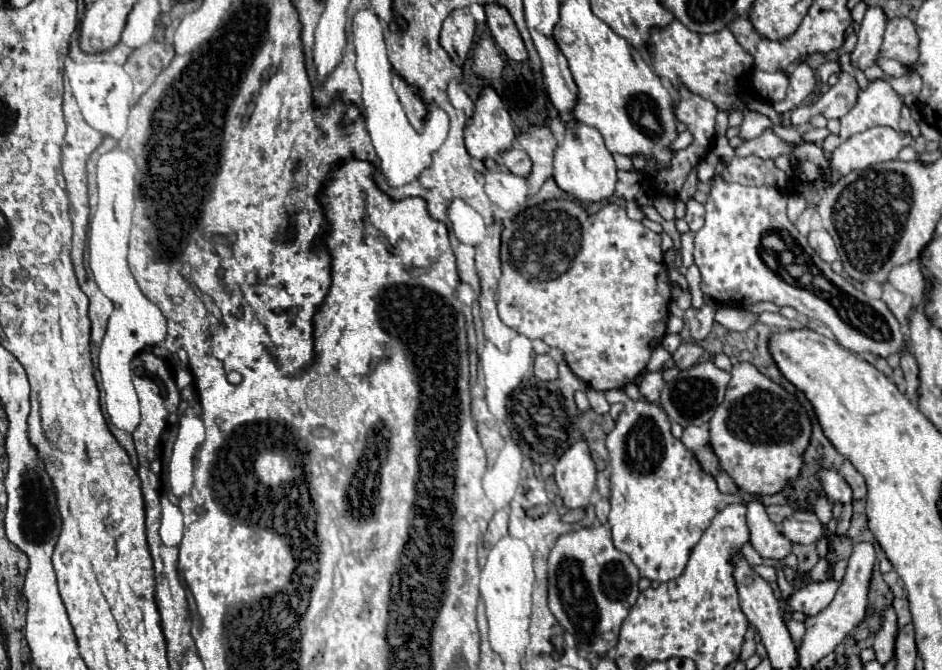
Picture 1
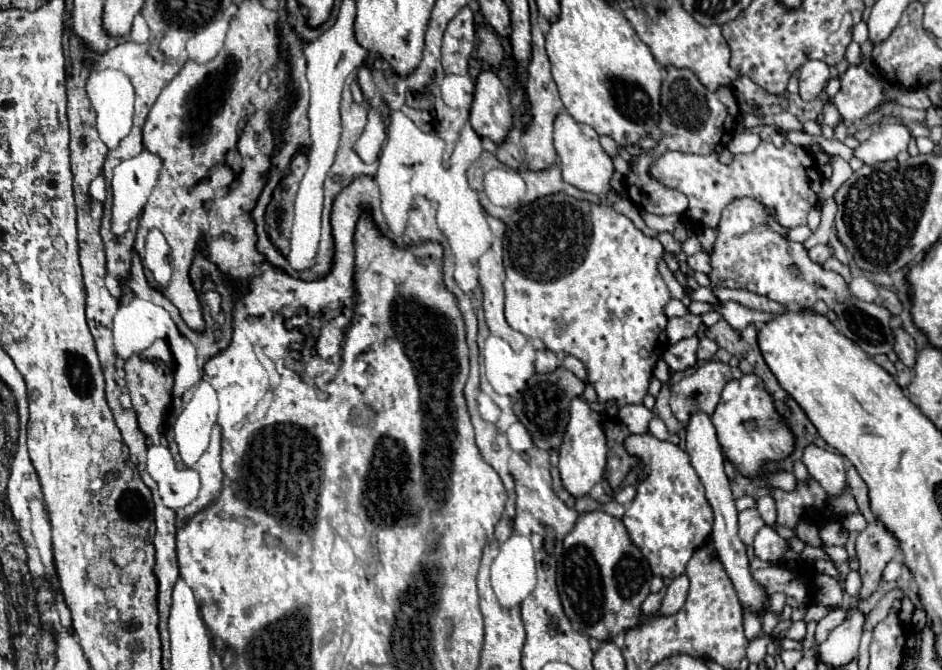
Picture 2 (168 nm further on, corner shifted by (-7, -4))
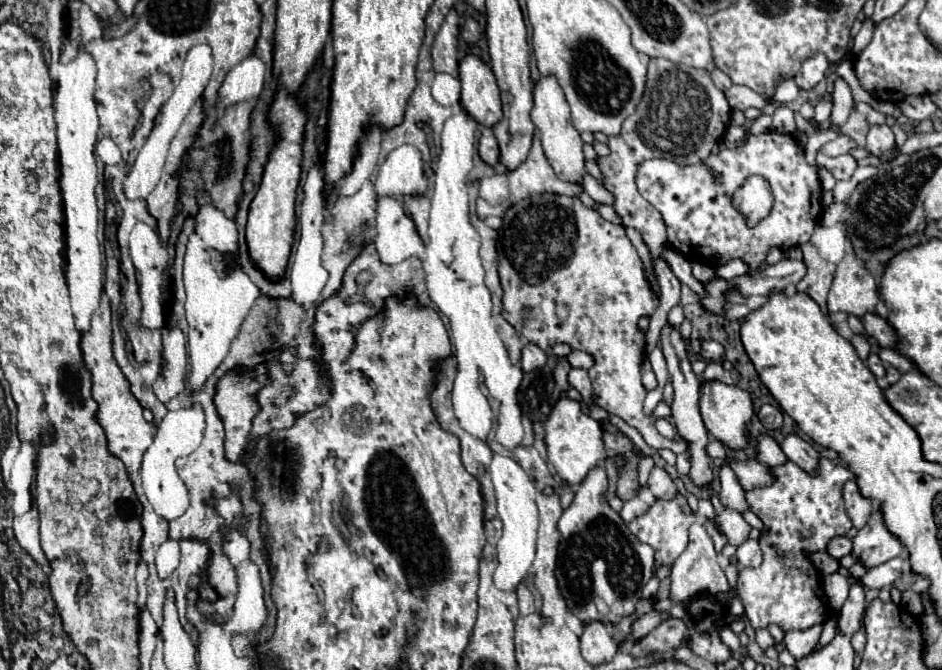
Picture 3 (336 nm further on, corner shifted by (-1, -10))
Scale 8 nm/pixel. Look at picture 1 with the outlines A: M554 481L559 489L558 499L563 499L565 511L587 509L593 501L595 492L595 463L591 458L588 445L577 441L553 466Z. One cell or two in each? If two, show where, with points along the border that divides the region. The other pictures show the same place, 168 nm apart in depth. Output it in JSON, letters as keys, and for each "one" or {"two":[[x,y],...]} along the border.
{"A":"one"}

